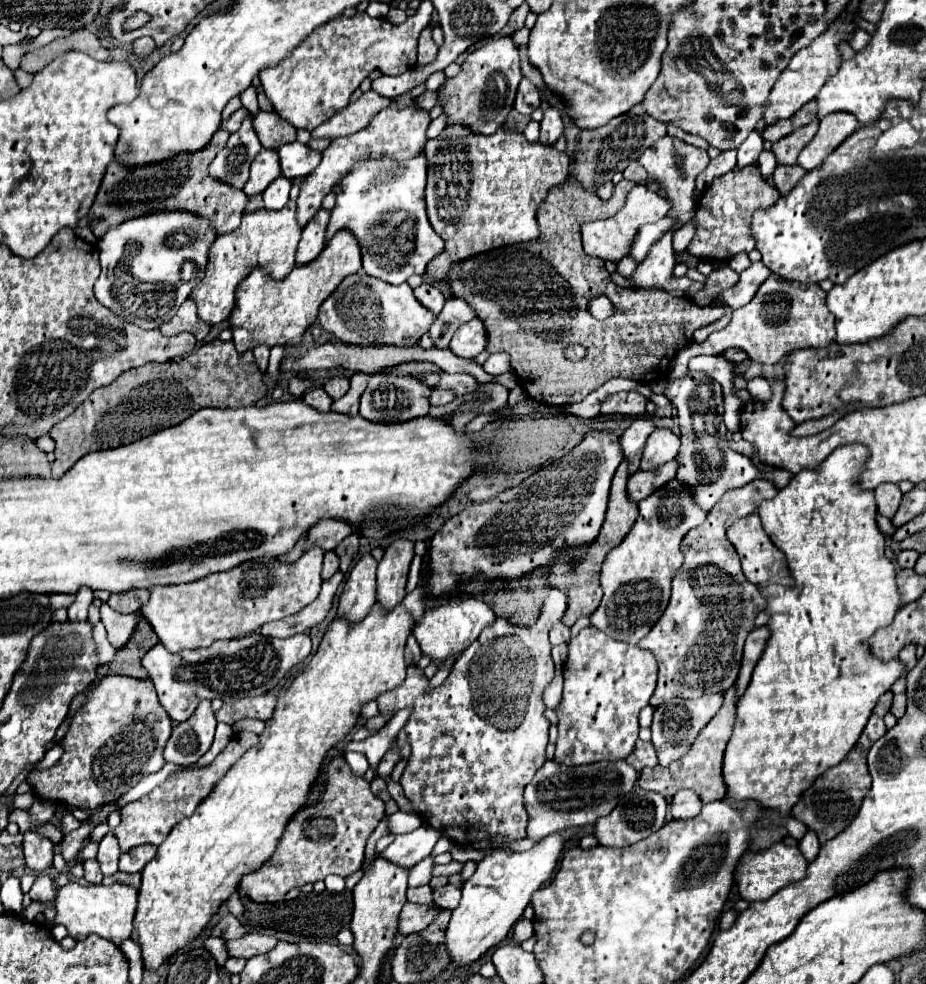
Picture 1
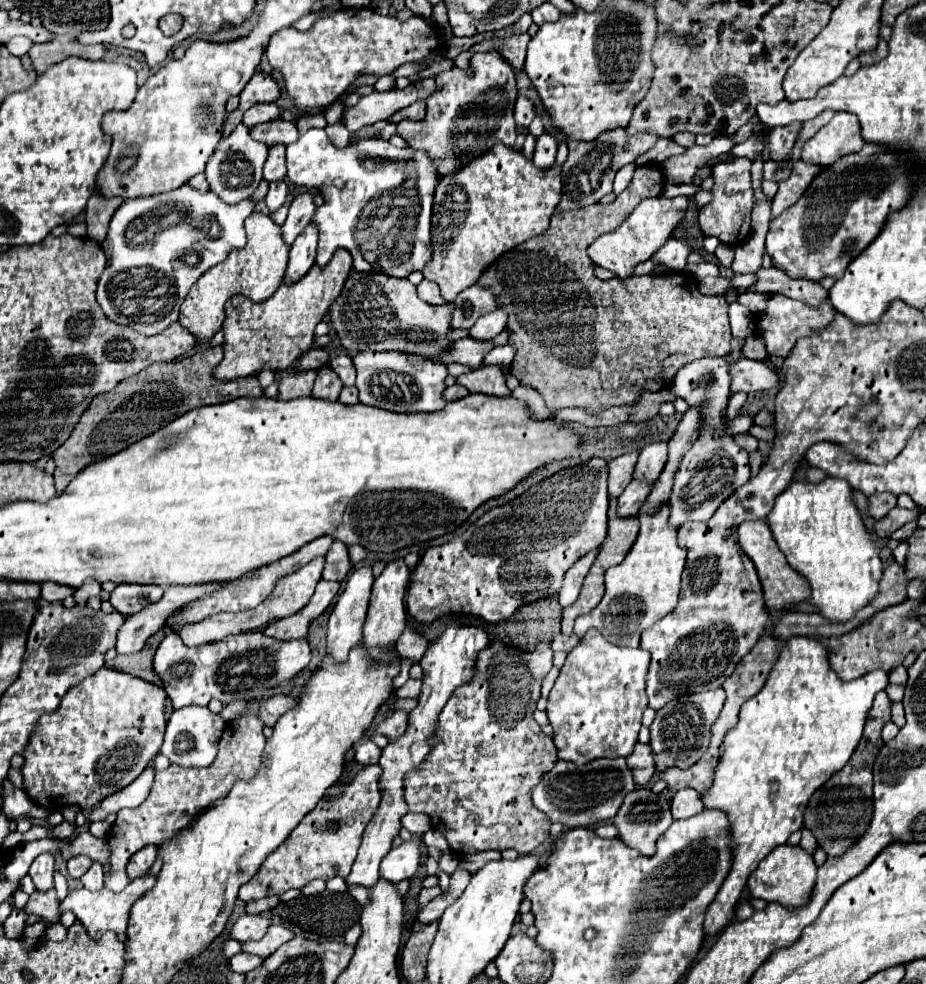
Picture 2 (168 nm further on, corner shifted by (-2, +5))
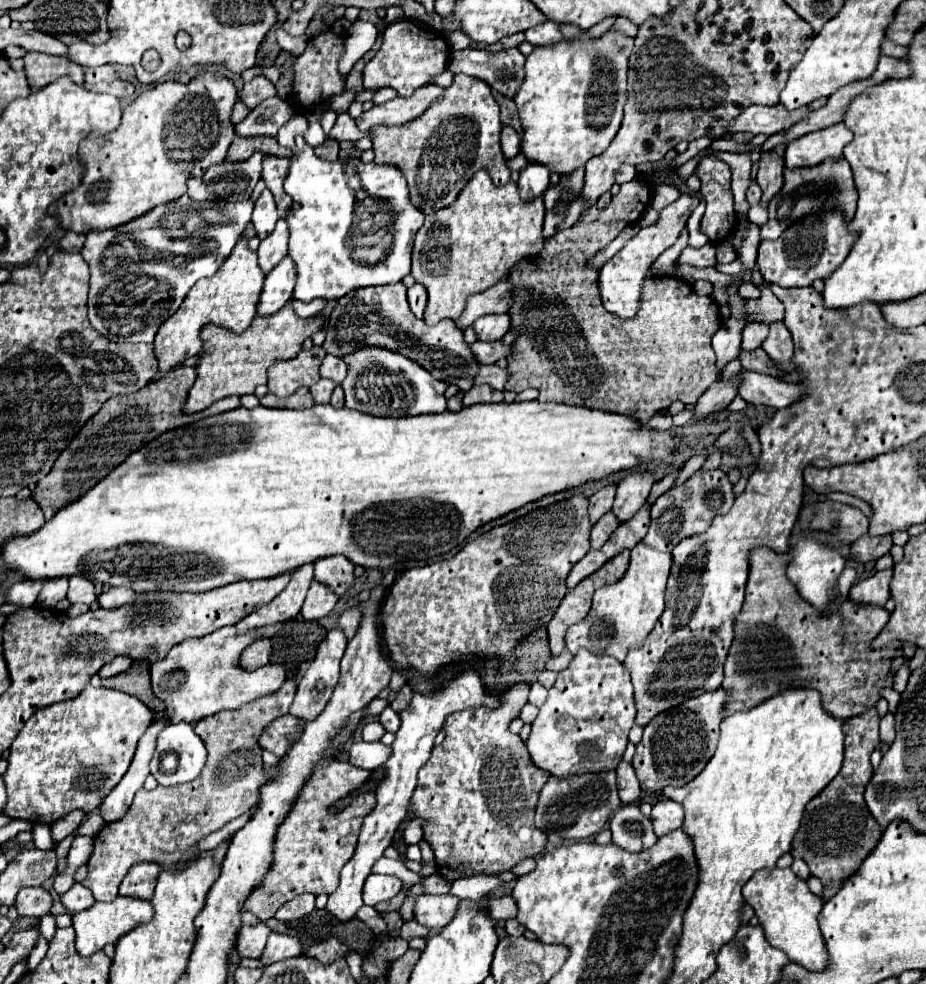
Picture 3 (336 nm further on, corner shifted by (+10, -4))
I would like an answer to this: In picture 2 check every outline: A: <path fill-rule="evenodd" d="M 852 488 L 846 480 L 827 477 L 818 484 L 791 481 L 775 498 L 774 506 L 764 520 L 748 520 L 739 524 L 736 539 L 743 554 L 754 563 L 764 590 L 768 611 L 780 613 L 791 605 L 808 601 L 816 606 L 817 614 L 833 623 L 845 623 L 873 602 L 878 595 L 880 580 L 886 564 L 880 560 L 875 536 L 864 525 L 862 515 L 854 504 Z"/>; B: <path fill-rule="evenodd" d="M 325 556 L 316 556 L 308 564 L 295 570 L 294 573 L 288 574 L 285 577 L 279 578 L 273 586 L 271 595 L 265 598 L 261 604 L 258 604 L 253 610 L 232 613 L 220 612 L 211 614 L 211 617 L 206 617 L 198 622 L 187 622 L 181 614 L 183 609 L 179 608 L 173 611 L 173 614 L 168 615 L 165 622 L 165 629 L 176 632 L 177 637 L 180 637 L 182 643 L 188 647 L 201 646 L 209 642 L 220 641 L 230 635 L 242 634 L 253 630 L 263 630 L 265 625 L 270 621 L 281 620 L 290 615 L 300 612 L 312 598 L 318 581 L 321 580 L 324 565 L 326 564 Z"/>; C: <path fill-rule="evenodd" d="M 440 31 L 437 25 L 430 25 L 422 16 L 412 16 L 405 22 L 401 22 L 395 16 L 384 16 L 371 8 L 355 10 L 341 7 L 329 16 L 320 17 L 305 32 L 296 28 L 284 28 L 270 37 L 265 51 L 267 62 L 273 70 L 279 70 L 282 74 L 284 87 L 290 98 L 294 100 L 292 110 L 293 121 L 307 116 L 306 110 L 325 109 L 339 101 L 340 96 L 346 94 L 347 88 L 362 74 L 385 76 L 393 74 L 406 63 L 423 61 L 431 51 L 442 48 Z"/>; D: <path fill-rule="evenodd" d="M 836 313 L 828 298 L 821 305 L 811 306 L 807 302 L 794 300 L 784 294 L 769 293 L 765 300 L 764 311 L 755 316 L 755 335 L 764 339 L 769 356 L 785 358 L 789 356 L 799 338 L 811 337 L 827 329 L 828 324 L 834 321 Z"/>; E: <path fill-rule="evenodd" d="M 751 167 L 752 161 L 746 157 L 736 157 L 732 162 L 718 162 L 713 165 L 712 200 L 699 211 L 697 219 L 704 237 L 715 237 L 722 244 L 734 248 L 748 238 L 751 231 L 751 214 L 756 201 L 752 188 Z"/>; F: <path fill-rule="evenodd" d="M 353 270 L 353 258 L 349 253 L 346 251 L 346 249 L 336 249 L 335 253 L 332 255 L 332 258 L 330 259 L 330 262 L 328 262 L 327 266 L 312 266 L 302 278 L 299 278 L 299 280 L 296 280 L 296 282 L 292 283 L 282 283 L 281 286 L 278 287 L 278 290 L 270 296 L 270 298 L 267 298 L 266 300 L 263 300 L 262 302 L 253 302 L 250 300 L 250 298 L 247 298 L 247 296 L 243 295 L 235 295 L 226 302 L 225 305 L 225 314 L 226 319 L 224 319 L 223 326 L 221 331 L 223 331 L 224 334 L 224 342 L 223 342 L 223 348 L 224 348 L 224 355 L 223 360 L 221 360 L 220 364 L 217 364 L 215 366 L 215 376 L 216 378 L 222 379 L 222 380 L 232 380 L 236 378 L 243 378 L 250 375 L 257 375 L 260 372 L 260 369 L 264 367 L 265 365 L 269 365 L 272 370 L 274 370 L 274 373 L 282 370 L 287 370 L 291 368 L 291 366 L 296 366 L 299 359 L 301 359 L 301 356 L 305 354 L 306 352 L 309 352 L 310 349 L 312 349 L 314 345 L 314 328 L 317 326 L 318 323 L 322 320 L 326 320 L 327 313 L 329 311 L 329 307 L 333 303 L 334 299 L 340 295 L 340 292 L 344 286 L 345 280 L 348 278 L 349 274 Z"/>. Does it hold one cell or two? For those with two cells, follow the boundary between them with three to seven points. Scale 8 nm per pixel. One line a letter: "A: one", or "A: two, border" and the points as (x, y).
A: two, border (766, 519), (765, 522), (775, 544), (785, 559), (808, 582), (810, 589), (809, 599)
B: one
C: one
D: one
E: one
F: one

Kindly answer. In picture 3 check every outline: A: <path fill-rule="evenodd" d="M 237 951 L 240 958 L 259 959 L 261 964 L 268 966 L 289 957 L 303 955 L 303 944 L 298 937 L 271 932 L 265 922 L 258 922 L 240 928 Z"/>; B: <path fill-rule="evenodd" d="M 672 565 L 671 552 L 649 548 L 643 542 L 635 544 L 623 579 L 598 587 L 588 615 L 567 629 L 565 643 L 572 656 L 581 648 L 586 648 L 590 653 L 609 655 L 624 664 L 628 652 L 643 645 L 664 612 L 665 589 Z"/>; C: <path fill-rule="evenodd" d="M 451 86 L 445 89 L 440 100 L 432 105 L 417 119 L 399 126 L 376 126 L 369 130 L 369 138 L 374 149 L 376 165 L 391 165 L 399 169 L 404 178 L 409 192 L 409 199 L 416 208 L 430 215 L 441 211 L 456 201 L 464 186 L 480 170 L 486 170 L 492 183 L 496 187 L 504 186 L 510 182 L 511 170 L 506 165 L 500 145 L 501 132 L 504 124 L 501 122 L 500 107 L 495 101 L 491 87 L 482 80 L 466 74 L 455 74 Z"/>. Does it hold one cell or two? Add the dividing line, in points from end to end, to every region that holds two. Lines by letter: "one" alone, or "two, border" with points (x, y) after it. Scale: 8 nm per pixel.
A: two, border (271, 932), (266, 939), (259, 958)
B: one
C: one

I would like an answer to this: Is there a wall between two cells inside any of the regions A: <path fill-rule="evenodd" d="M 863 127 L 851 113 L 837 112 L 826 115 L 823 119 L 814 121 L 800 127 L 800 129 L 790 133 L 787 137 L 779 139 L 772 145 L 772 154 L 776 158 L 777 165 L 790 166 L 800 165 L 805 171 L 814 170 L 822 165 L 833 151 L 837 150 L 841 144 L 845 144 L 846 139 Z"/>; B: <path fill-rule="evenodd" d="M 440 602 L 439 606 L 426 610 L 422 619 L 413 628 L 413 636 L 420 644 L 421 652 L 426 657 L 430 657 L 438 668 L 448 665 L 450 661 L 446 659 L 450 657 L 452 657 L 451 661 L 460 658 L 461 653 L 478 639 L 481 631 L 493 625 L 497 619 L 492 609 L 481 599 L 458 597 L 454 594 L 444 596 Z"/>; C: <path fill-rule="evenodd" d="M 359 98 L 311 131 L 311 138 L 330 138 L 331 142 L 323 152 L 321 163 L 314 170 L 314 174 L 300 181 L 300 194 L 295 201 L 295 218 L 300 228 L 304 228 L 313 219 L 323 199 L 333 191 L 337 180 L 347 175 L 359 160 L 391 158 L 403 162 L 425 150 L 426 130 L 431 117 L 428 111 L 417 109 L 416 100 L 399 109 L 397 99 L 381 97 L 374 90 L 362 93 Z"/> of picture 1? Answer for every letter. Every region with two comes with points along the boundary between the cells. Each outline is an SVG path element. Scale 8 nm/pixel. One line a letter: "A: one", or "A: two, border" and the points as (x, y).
A: two, border (819, 119), (817, 130), (809, 143), (798, 154), (797, 163)
B: one
C: two, border (391, 100), (390, 105), (380, 110), (366, 126), (352, 134), (338, 136), (331, 140)

